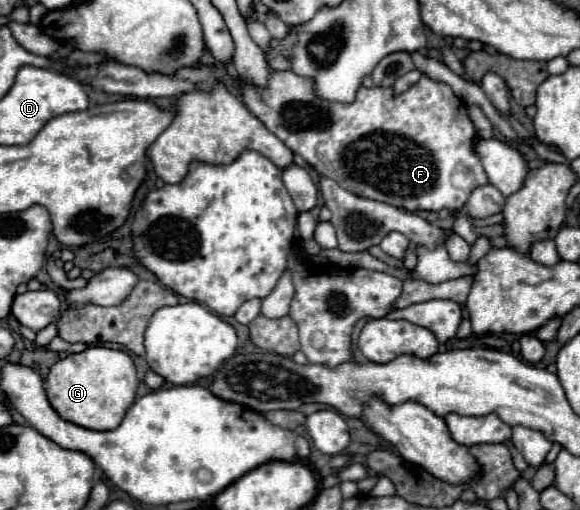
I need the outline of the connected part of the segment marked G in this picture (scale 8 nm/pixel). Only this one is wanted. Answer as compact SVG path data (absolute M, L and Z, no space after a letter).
M87 347L81 353L59 359L51 367L45 383L47 383L47 397L53 409L65 421L95 431L115 429L123 421L131 403L135 401L139 387L133 359L125 351L109 347Z

